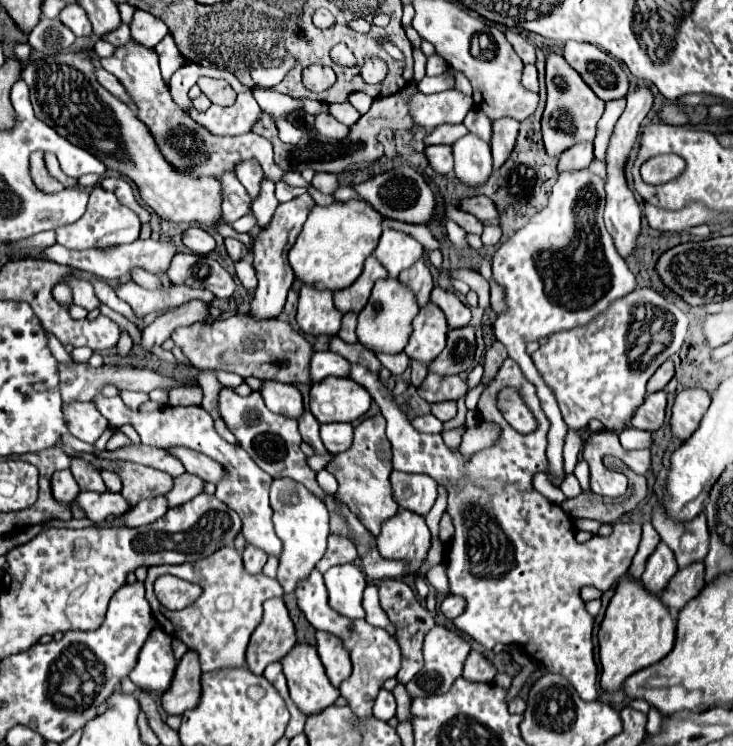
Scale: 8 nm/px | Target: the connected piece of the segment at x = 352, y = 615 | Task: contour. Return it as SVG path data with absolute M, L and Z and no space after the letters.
M354 563L336 565L324 573L324 583L328 589L330 607L348 617L348 619L364 619L362 607L362 591L366 587L366 575Z

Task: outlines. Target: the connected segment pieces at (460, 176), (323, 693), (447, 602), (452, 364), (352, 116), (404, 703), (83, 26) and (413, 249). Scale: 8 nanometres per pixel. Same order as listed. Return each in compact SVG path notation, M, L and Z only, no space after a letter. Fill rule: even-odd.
M468 133L452 145L454 177L468 187L480 187L492 173L490 145L480 137Z
M298 643L282 657L280 663L288 679L290 697L302 713L312 715L328 705L334 705L340 693L328 681L316 647Z
M452 593L446 595L444 601L440 603L440 609L442 609L442 613L444 613L448 619L456 619L458 615L462 615L462 613L464 613L464 607L466 607L464 597L452 595Z
M470 325L448 331L448 343L444 351L428 365L430 371L442 375L458 375L474 365L476 335Z
M334 103L334 105L330 105L330 113L332 113L340 123L344 123L344 125L348 125L348 127L352 127L352 125L360 119L360 113L358 113L352 105L348 105L348 103Z
M398 683L398 685L396 685L396 689L394 689L392 693L394 693L394 697L396 697L396 703L398 703L398 713L396 713L398 721L412 719L412 715L410 715L410 697L408 697L408 691L406 691L406 687L404 687L402 683Z
M78 3L66 5L60 11L60 21L76 35L76 37L88 37L92 35L92 25L84 13L84 9Z
M384 229L380 243L374 251L374 257L382 263L390 277L398 277L400 271L412 267L422 255L424 247L416 239L396 229Z

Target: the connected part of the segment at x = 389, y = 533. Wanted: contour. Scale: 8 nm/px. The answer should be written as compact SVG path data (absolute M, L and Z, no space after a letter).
M400 511L382 525L376 537L376 549L384 559L406 561L406 575L414 575L426 561L430 549L430 529L416 513Z

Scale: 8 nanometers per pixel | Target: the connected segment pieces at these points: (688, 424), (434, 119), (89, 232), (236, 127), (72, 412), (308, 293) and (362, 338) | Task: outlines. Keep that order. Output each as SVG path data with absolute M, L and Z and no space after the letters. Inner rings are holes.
M684 389L676 395L670 427L672 435L686 441L700 425L706 409L710 407L710 395L704 389Z
M456 89L432 93L432 95L414 93L408 99L412 99L408 103L408 107L412 109L412 121L424 127L426 131L432 131L436 125L444 125L444 123L458 125L464 121L466 113L474 107L472 97L466 97Z
M96 187L90 193L88 209L86 213L72 225L64 225L56 229L58 243L64 245L66 249L90 249L90 247L110 247L110 245L120 245L120 243L132 243L140 235L140 219L116 197L102 187Z
M252 91L240 93L236 103L232 107L222 107L212 104L208 111L198 113L192 109L190 117L208 129L212 135L242 135L252 131L256 121L260 119L262 109L258 107L256 99L252 97Z
M70 401L62 403L62 413L64 413L64 423L66 429L78 437L84 443L94 443L108 427L108 419L102 417L102 413L92 405L92 401L82 403L82 401Z
M302 287L298 303L298 325L306 335L334 337L340 329L342 313L332 303L332 293Z
M396 279L376 281L372 295L368 299L368 305L358 315L358 327L356 327L358 341L368 351L374 351L374 353L400 353L408 343L408 337L412 333L410 325L418 311L420 309L416 309L416 301L412 299L412 293L408 293L408 289L400 285L400 281Z

